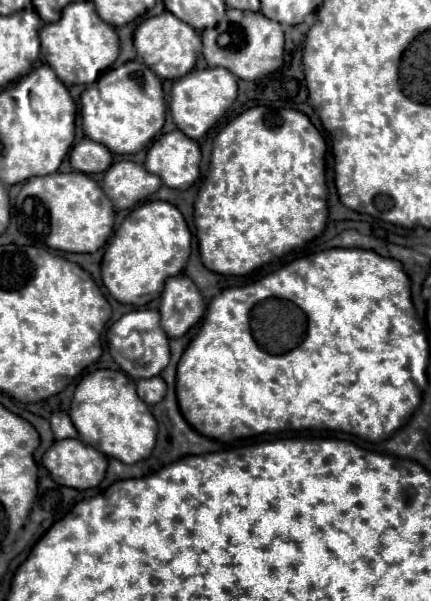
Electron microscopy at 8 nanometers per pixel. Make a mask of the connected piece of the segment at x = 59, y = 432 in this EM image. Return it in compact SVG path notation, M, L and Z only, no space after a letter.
M58 411L58 413L52 413L50 417L50 425L52 425L52 433L56 439L68 439L68 437L78 437L68 413L64 411Z

